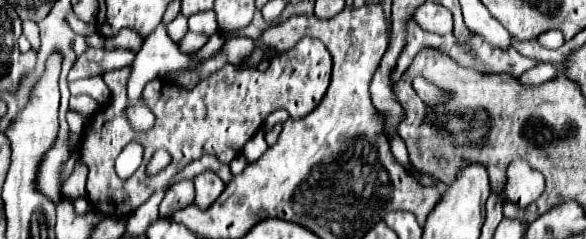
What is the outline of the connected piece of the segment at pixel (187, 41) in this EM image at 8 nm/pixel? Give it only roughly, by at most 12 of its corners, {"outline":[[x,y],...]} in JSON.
{"outline":[[188,31],[176,45],[184,53],[196,53],[208,37]]}

